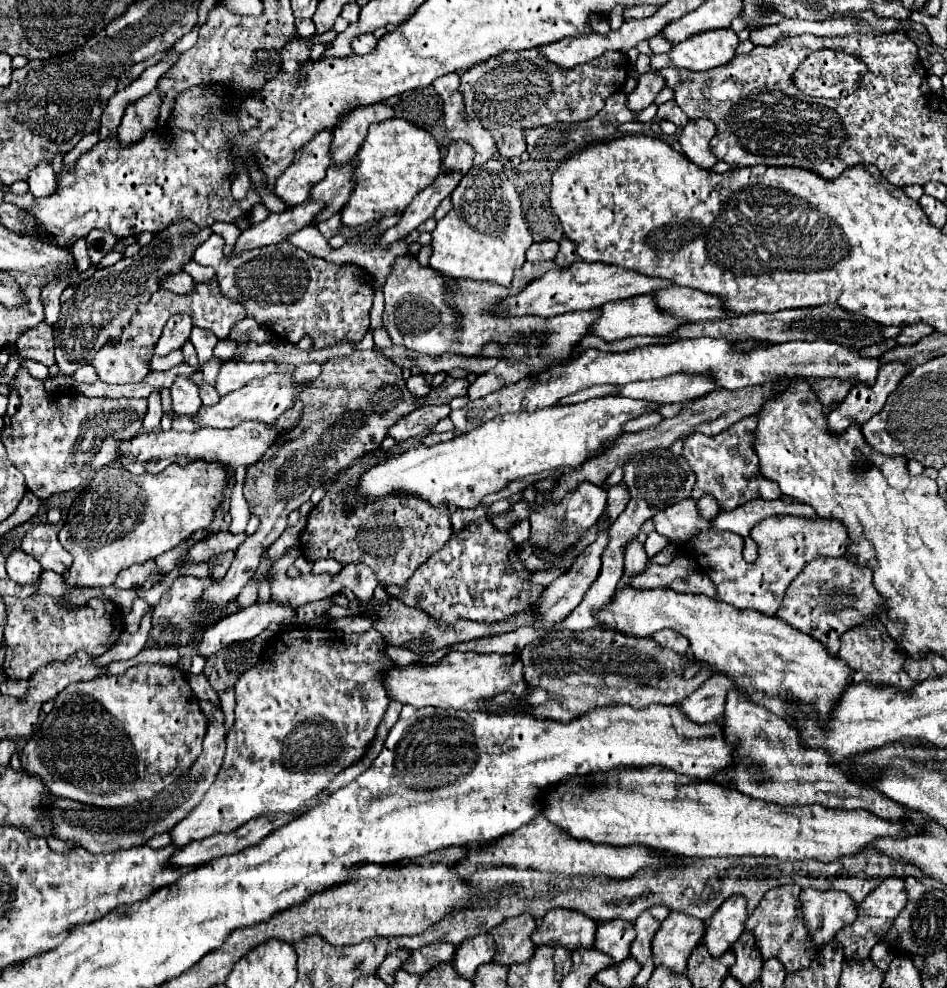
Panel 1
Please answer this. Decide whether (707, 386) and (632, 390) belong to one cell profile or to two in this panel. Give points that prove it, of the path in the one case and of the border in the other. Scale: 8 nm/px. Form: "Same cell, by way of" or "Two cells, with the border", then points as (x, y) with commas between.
Same cell, by way of (669, 391)

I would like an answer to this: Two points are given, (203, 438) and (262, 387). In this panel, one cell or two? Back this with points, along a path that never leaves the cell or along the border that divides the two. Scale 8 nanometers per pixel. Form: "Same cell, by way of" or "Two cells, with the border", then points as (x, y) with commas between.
Two cells, with the border (200, 427), (234, 428), (247, 420), (260, 420), (262, 423), (275, 425)

